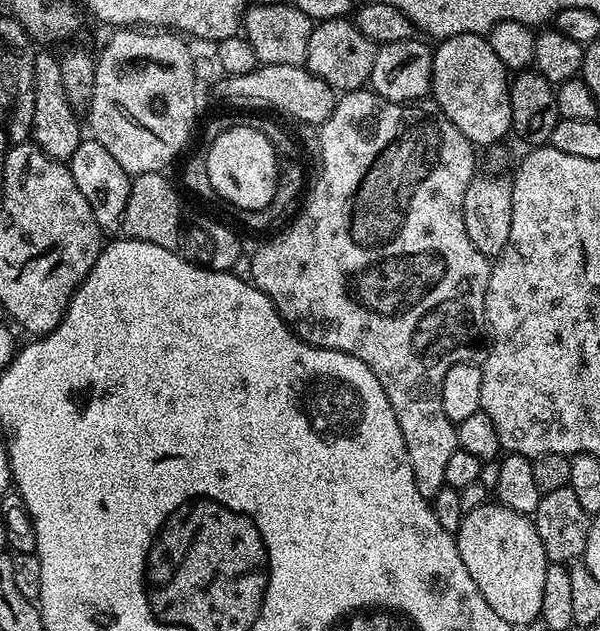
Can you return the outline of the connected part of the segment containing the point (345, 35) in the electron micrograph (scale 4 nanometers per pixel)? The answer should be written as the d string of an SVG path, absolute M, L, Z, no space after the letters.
M347 17L326 18L317 21L312 27L304 66L337 92L362 90L369 85L372 77L377 49L376 43L366 40L366 36L358 32L355 21Z

